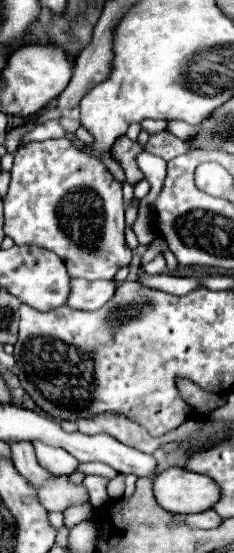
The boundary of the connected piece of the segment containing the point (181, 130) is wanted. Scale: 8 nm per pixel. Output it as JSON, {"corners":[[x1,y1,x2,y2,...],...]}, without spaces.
{"corners":[[171,120,169,126,167,126,167,130,173,132,173,134,175,134,177,138,181,138,181,140,187,140,187,138,191,138,191,136,197,134,197,128,195,128,195,126,185,124,185,122,179,122,179,120]]}

